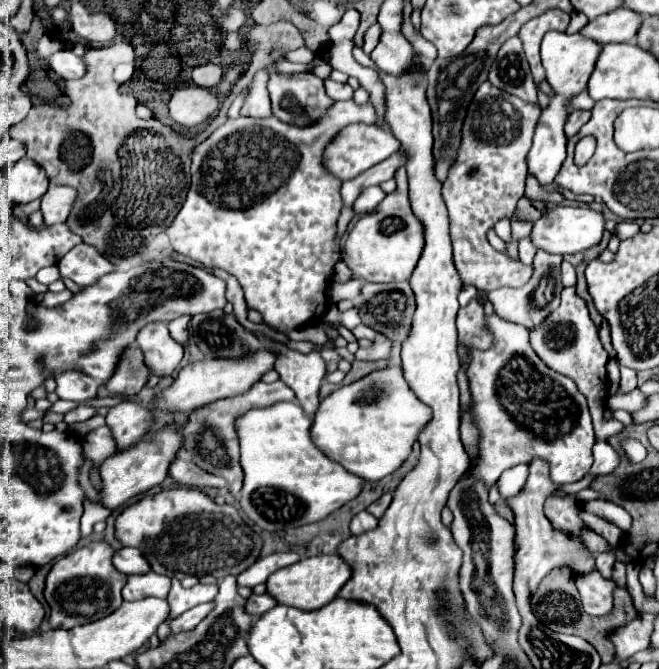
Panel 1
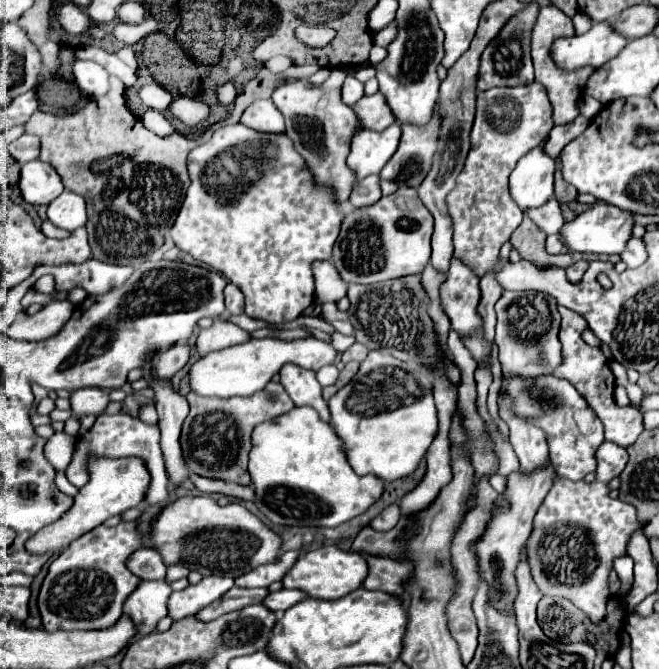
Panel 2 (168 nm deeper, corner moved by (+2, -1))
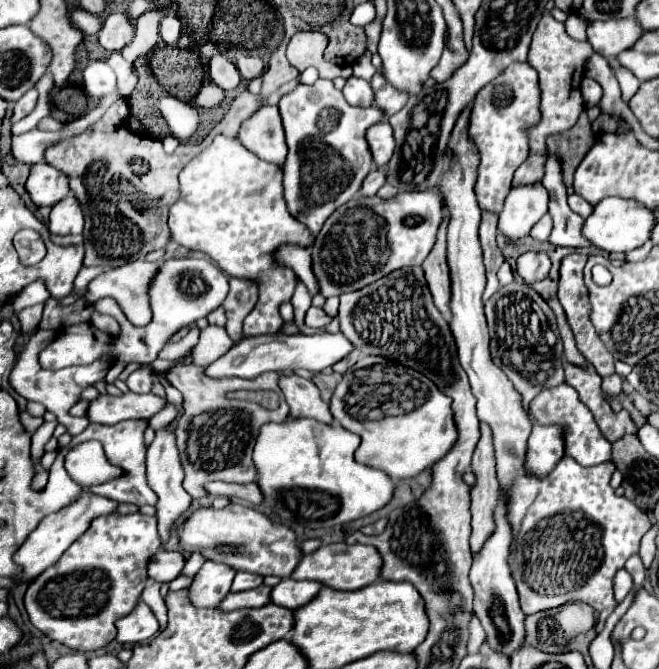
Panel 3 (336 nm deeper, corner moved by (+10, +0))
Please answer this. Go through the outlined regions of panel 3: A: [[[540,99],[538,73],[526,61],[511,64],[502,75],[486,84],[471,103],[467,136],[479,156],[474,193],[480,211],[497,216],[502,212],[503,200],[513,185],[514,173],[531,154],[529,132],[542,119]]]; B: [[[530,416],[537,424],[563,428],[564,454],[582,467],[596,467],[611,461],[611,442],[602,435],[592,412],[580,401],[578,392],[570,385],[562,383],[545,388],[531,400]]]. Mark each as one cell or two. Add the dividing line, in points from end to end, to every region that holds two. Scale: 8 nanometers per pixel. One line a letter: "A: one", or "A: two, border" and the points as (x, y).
A: one
B: one

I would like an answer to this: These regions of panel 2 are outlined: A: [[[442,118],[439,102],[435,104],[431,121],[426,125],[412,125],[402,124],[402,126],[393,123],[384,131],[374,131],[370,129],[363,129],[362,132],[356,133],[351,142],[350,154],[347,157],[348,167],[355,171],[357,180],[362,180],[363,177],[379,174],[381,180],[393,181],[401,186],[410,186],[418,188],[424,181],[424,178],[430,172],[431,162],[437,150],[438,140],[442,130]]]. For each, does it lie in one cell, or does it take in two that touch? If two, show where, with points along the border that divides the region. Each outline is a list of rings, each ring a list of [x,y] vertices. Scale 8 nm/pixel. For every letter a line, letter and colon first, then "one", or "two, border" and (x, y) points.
A: two, border (401, 126), (397, 149), (385, 163), (379, 174)

